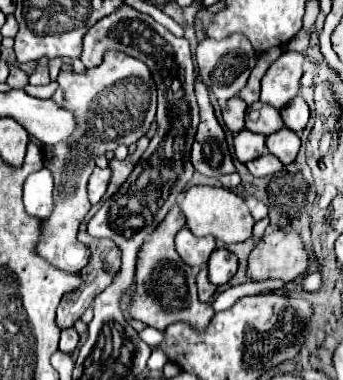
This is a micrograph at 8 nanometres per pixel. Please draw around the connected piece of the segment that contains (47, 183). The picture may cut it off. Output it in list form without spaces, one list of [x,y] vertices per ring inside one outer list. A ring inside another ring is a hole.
[[[47,168],[33,172],[23,184],[23,204],[27,214],[35,218],[47,218],[53,206],[53,178]]]

